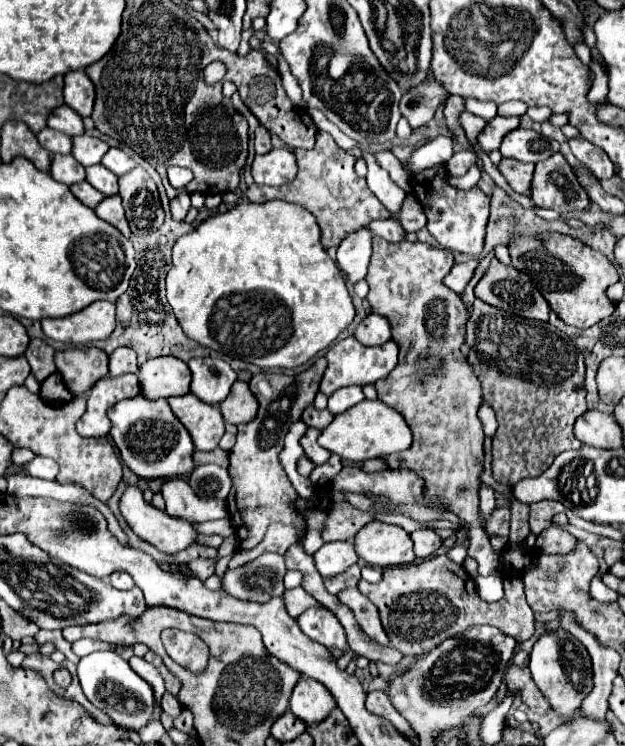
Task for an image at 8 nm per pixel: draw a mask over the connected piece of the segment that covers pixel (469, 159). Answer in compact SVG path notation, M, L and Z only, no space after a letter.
M463 151L463 153L455 153L447 163L447 171L451 173L451 177L459 177L459 175L465 175L467 169L471 165L475 165L477 161L477 153L475 151Z

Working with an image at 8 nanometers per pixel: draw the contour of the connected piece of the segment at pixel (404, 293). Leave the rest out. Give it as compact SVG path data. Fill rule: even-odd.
M381 237L373 239L373 255L367 271L369 295L367 301L373 313L383 315L391 323L393 341L399 343L399 363L397 367L381 381L375 383L377 397L389 407L397 409L413 431L411 449L395 455L385 455L385 463L389 469L409 469L415 471L423 483L423 505L445 505L451 513L455 513L461 521L461 529L467 531L469 549L467 555L477 561L477 573L501 575L501 553L491 547L489 535L481 527L479 519L479 487L483 473L483 425L477 417L477 411L482 399L482 389L479 379L467 363L467 349L461 351L465 343L465 324L469 313L457 293L443 285L443 277L455 265L453 253L443 247L433 247L427 243L389 243Z

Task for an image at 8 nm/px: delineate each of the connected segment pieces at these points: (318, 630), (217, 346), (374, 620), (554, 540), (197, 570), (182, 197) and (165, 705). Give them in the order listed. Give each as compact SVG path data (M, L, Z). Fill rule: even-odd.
M311 607L297 619L297 623L309 639L313 639L325 647L337 647L343 651L347 649L345 631L343 631L341 623L337 621L337 617L329 609Z
M249 201L239 203L231 211L213 215L213 217L205 219L195 231L179 237L173 247L173 267L167 273L167 301L173 309L173 313L177 315L177 321L181 323L185 335L189 335L189 339L193 339L193 341L201 343L203 347L209 347L217 353L223 353L231 359L239 359L239 361L257 365L261 369L295 369L295 367L307 363L319 351L329 347L341 335L341 331L345 327L349 327L349 323L355 317L355 307L353 307L351 295L347 291L345 277L337 269L333 259L327 255L327 251L323 249L321 229L319 229L317 221L313 219L313 215L309 211L305 211L305 207L297 207L287 201L267 201L261 205L255 205Z
M345 589L345 591L341 591L337 597L339 597L341 603L345 603L345 605L353 611L357 623L361 625L361 629L363 629L373 641L377 641L377 643L381 643L381 645L389 645L389 637L385 635L385 631L383 631L383 627L381 627L377 607L375 607L365 595L361 595L359 589Z
M551 525L547 529L541 531L541 535L537 537L537 551L539 553L569 553L575 547L575 537L571 533L567 533L563 527L559 525Z
M199 559L199 563L189 563L187 567L189 567L189 569L191 569L191 573L193 573L195 577L199 577L201 581L205 581L207 577L211 577L211 575L213 575L213 571L215 571L215 567L213 567L213 561L211 561L211 559Z
M179 193L173 201L171 201L171 213L173 213L173 219L175 221L183 221L187 211L191 207L191 201L189 201L189 195L187 193Z
M165 693L165 695L163 695L163 701L161 701L161 709L163 709L167 715L171 715L171 717L179 717L179 713L181 713L181 703L179 703L173 695Z

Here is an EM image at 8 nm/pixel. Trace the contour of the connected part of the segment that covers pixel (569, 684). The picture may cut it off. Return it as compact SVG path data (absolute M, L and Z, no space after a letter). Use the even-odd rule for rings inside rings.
M557 629L543 633L531 651L529 669L533 675L535 685L543 693L543 697L549 701L553 711L569 723L573 713L581 707L581 701L585 695L591 693L593 687L593 671L591 671L591 657L583 643L579 643L571 633Z

